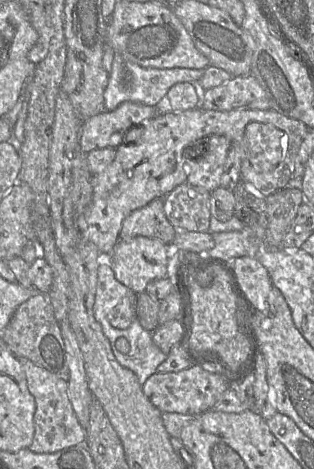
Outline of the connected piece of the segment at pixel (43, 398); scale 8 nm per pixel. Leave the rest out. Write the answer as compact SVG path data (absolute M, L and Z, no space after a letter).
M18 357L24 370L27 387L36 403L34 437L28 447L34 453L55 453L65 448L85 444L87 432L79 423L68 397L68 382L27 358Z

